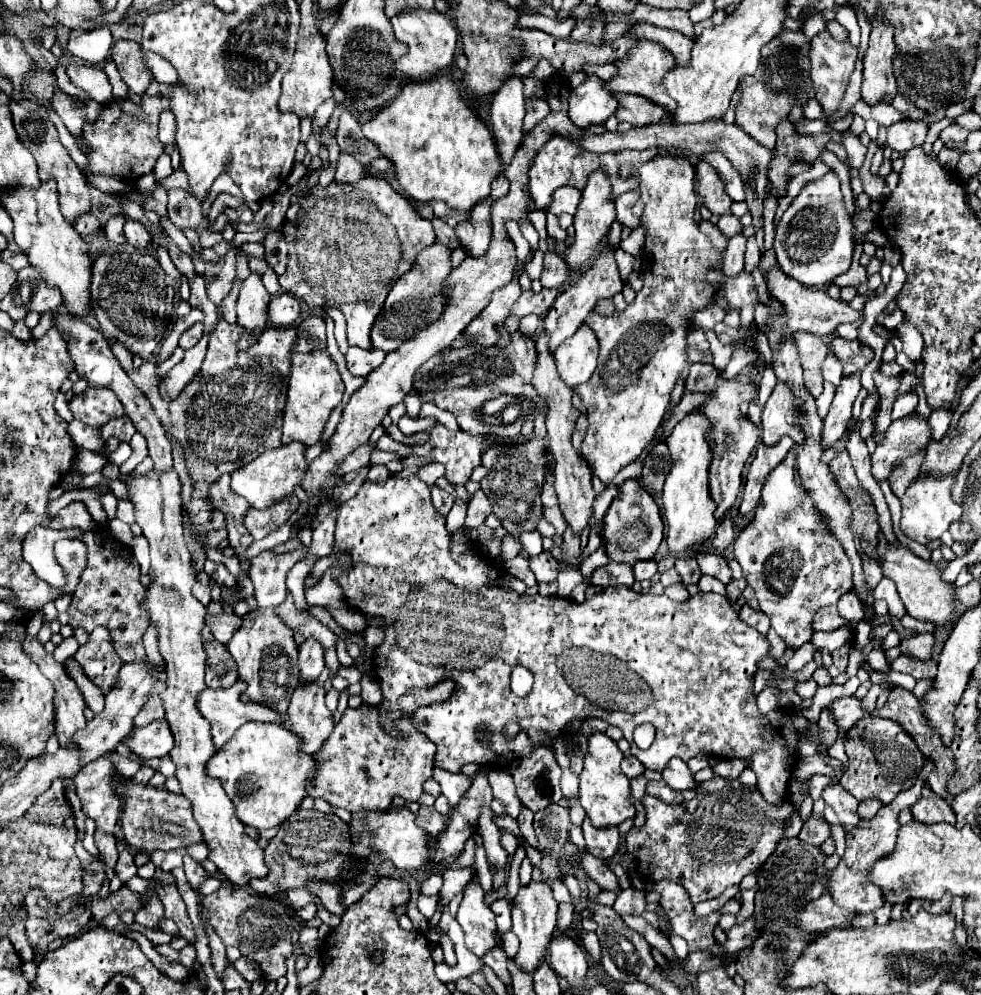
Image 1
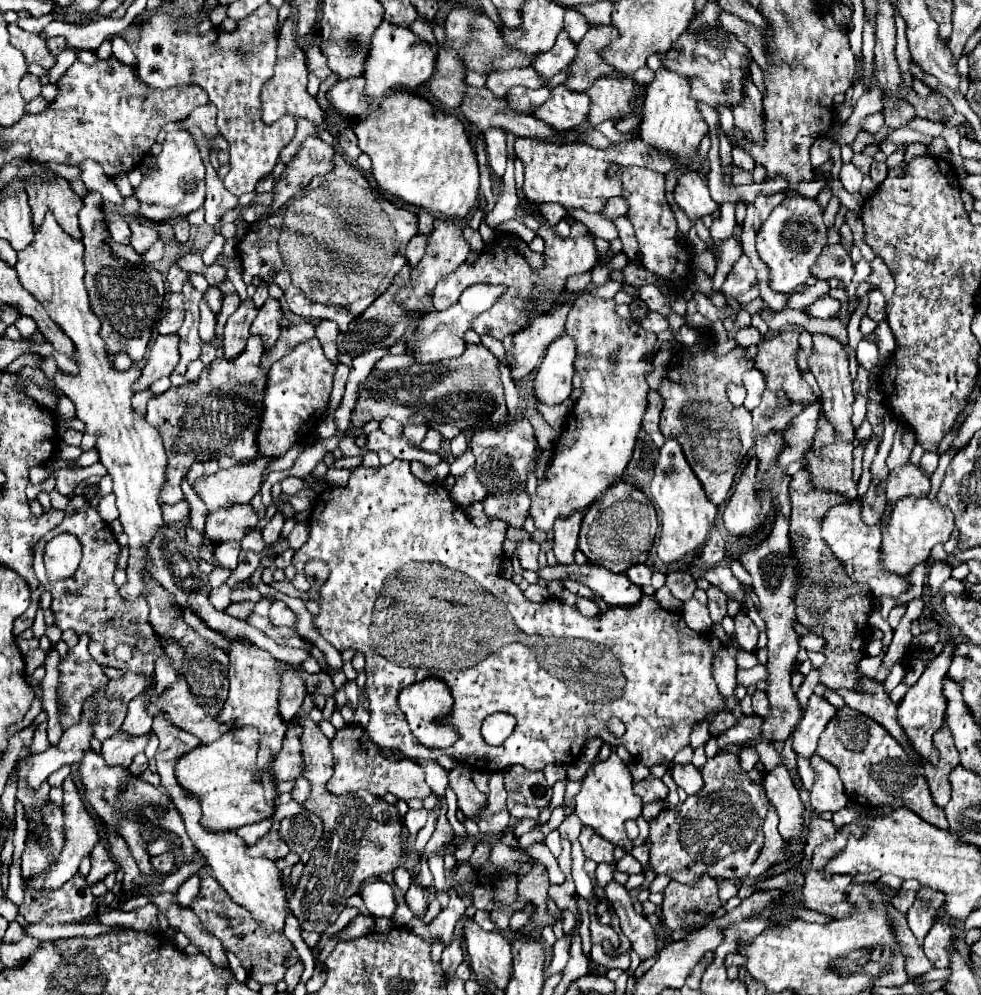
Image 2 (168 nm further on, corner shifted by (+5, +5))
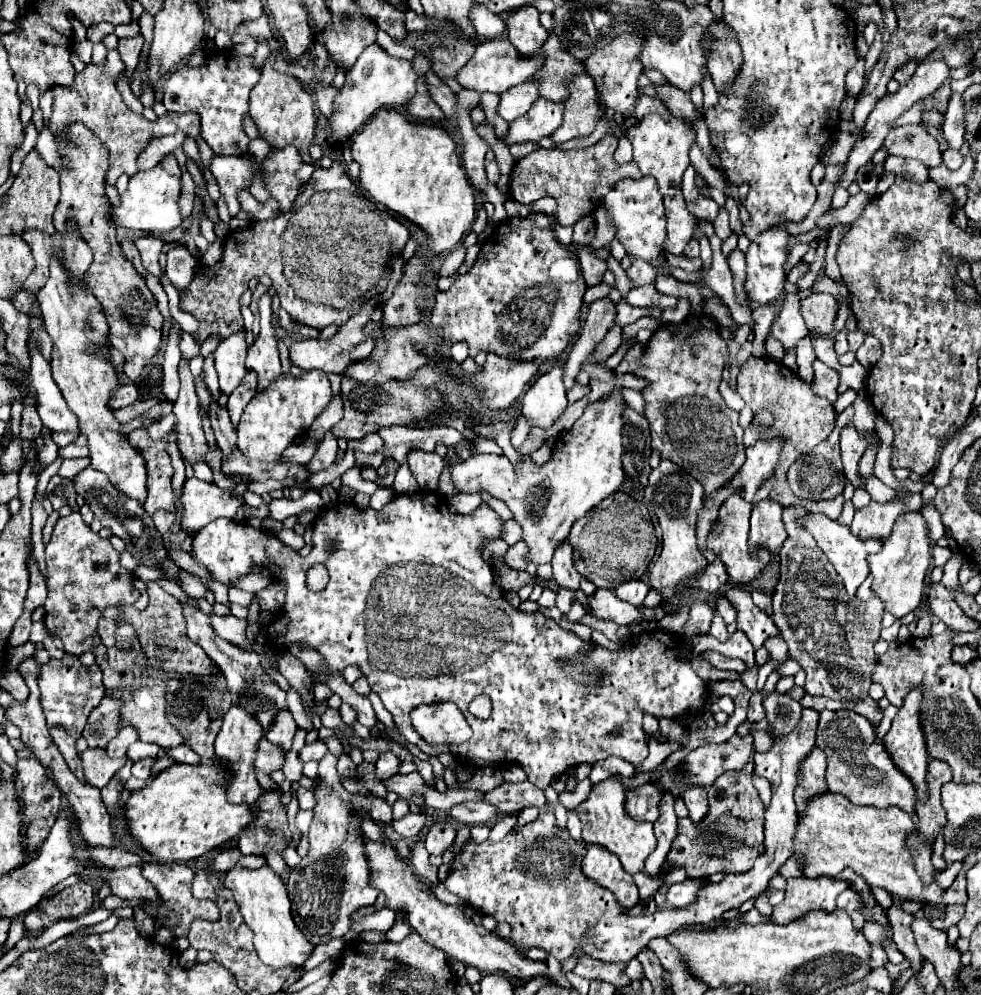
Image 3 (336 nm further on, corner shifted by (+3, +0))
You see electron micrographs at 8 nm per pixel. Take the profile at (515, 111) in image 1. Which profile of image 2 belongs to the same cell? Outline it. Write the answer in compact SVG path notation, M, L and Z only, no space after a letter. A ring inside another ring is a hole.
M488 128L484 132L484 140L486 140L488 164L490 164L492 172L498 178L502 178L504 170L506 170L506 160L508 160L508 152L506 152L506 130L502 130L502 128Z

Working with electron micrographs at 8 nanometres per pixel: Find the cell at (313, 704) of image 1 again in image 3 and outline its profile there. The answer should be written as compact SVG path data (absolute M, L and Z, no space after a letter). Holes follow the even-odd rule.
M330 753L320 761L320 779L318 781L320 783L314 789L318 803L314 807L314 819L312 819L310 833L308 833L308 843L310 843L308 853L306 853L306 857L302 857L300 865L290 871L290 879L286 879L286 891L288 891L290 903L292 903L292 917L294 917L296 925L300 927L300 931L304 933L304 937L308 937L308 941L312 941L312 945L320 945L320 943L328 943L332 939L344 937L350 929L352 913L356 909L374 905L374 901L378 897L378 893L368 887L370 869L368 869L368 861L364 855L360 811L354 809L354 807L368 809L370 797L366 797L366 795L352 797L352 793L348 793L342 787L340 777L336 773L336 757Z

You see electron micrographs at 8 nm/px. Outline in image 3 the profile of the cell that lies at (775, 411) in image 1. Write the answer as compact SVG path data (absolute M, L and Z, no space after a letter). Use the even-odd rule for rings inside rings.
M774 501L756 503L752 507L750 517L750 537L748 537L750 553L758 549L768 549L770 553L776 553L784 541L786 541L786 529L780 505L776 505Z

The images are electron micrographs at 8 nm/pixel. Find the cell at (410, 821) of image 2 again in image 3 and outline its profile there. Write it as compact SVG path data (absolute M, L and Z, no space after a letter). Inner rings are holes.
M408 813L402 819L392 821L392 829L402 837L402 839L414 839L426 825L426 815L420 813Z

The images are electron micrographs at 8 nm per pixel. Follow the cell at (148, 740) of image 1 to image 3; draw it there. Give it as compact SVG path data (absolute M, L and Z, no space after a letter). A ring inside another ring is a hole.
M86 749L80 753L80 761L82 761L86 785L102 789L112 779L112 775L124 765L126 757L114 761L112 757L108 757L104 749Z

